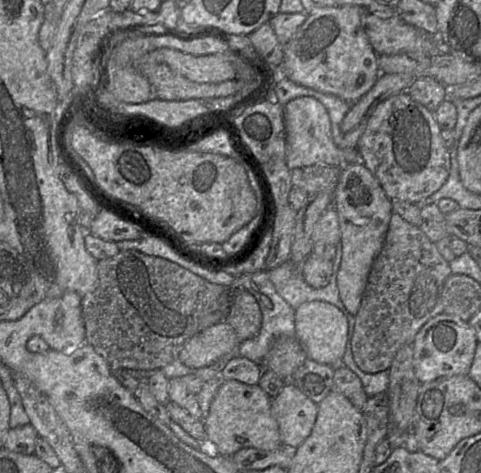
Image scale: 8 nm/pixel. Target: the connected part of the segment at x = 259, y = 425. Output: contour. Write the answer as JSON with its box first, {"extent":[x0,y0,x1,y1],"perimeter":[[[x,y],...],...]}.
{"extent":[204,380,282,456],"perimeter":[[[225,380],[218,388],[204,423],[207,445],[215,454],[232,456],[242,448],[275,450],[282,445],[276,420],[270,410],[271,398],[256,385]]]}

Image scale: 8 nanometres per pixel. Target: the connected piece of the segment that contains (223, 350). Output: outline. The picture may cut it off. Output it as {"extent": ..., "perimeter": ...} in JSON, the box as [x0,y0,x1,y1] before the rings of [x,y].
{"extent":[178,321,240,367],"perimeter":[[[226,321],[218,322],[191,337],[178,359],[187,367],[206,367],[229,354],[237,356],[240,340]]]}

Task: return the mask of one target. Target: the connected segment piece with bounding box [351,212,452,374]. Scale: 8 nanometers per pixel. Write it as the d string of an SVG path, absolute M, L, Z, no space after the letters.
M392 212L383 247L375 258L368 276L359 310L355 317L351 351L356 365L365 373L388 370L399 349L412 345L420 328L434 316L443 313L441 293L445 280L452 274L449 263L440 255L435 243L418 228Z

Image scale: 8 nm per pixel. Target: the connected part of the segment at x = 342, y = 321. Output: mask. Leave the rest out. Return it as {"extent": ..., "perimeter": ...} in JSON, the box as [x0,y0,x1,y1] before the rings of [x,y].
{"extent":[294,301,348,366],"perimeter":[[[323,301],[303,303],[294,310],[294,325],[296,338],[307,358],[329,366],[341,364],[345,353],[348,321],[337,307]]]}

